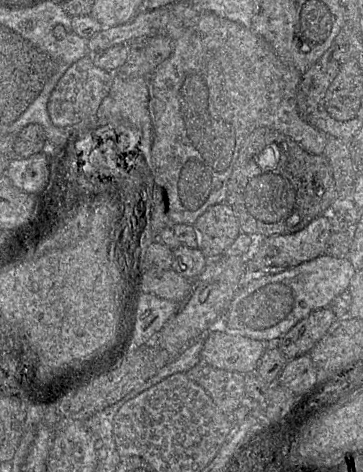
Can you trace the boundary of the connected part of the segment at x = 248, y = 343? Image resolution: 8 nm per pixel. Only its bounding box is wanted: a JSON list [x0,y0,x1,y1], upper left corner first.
[201,332,273,374]

